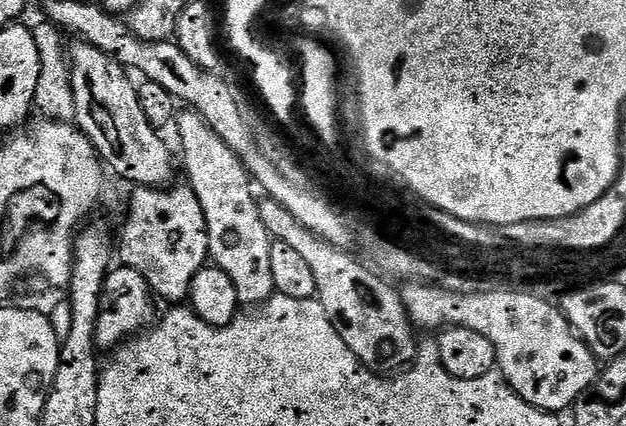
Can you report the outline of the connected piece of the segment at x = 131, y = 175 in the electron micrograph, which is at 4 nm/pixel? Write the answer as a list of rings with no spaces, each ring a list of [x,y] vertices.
[[[77,42],[74,48],[72,45],[71,71],[75,98],[73,120],[97,149],[108,171],[130,180],[133,186],[168,185],[173,172],[173,156],[161,141],[162,133],[147,122],[147,114],[143,114],[143,106],[139,106],[134,81],[129,81],[130,73],[106,52],[84,42]]]

